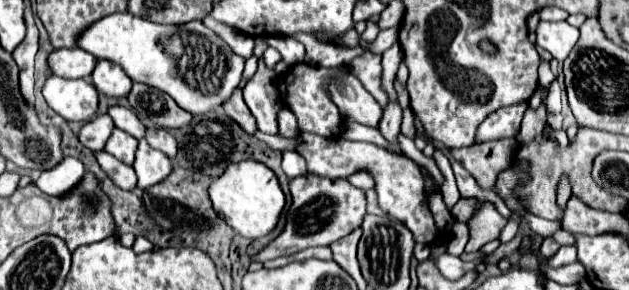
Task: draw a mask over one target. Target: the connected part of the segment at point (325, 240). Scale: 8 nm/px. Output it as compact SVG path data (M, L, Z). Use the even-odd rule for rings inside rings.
M304 174L290 180L290 194L292 194L292 206L286 216L284 232L272 244L268 244L260 254L256 254L254 260L266 262L278 256L296 254L310 246L330 246L334 240L358 228L366 214L364 190L352 186L344 178L330 180L330 178L322 178L314 174Z

